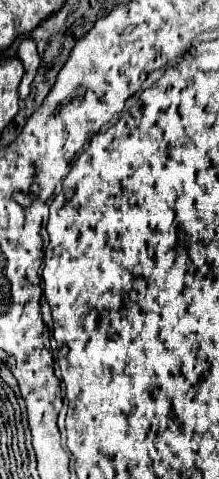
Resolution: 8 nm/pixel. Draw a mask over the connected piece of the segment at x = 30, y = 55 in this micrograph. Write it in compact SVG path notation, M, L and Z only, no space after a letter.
M25 38L21 44L19 44L19 50L17 50L17 56L21 58L23 66L25 66L25 74L23 74L23 80L21 80L21 86L19 86L19 98L25 100L29 96L29 86L37 74L37 68L39 68L39 52L37 52L37 46L31 38Z

